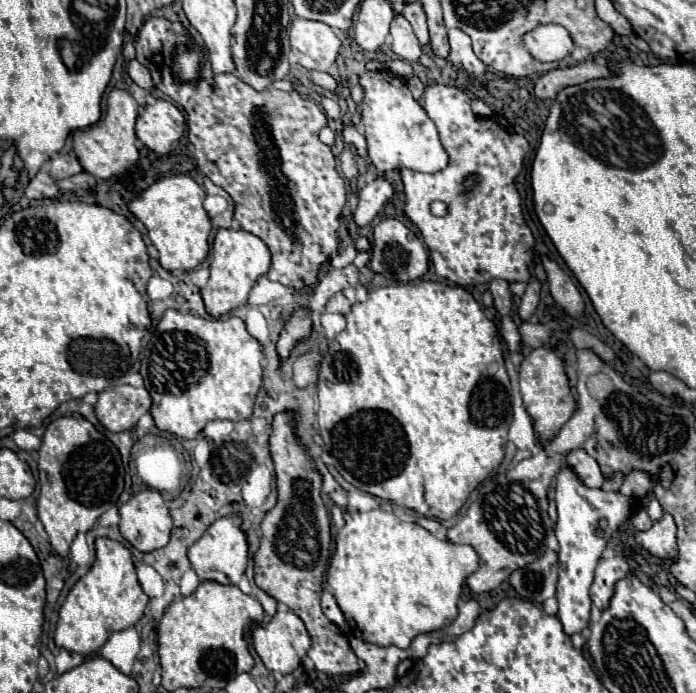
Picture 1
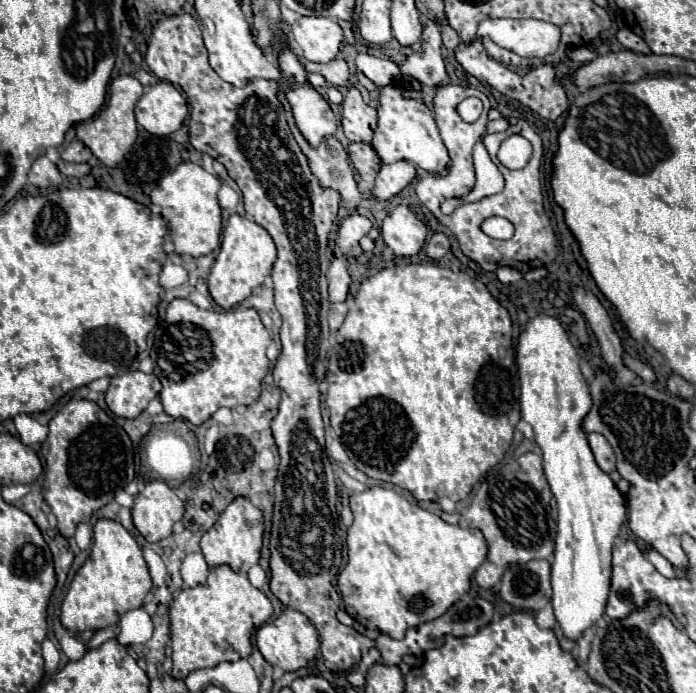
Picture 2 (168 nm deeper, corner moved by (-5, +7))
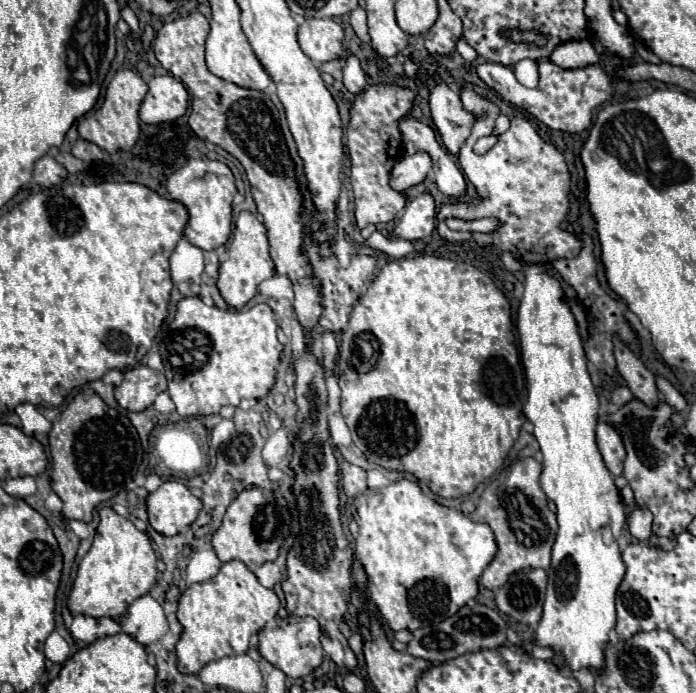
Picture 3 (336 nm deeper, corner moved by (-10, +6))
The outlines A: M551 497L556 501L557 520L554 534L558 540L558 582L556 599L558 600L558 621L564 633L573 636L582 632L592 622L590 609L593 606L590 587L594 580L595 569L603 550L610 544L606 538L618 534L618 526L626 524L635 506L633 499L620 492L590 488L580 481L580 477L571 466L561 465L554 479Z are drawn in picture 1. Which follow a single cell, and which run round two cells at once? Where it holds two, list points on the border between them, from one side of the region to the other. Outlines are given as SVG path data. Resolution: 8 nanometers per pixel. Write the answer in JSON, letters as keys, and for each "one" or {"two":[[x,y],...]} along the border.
{"A":"one"}

